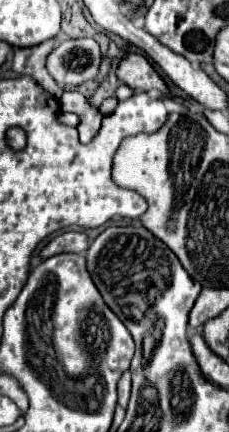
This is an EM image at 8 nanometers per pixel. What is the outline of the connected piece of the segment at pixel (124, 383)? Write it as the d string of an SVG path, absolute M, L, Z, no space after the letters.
M125 371L123 377L119 379L119 385L117 385L117 393L119 393L119 405L125 407L127 401L129 401L129 389L131 389L131 373Z

